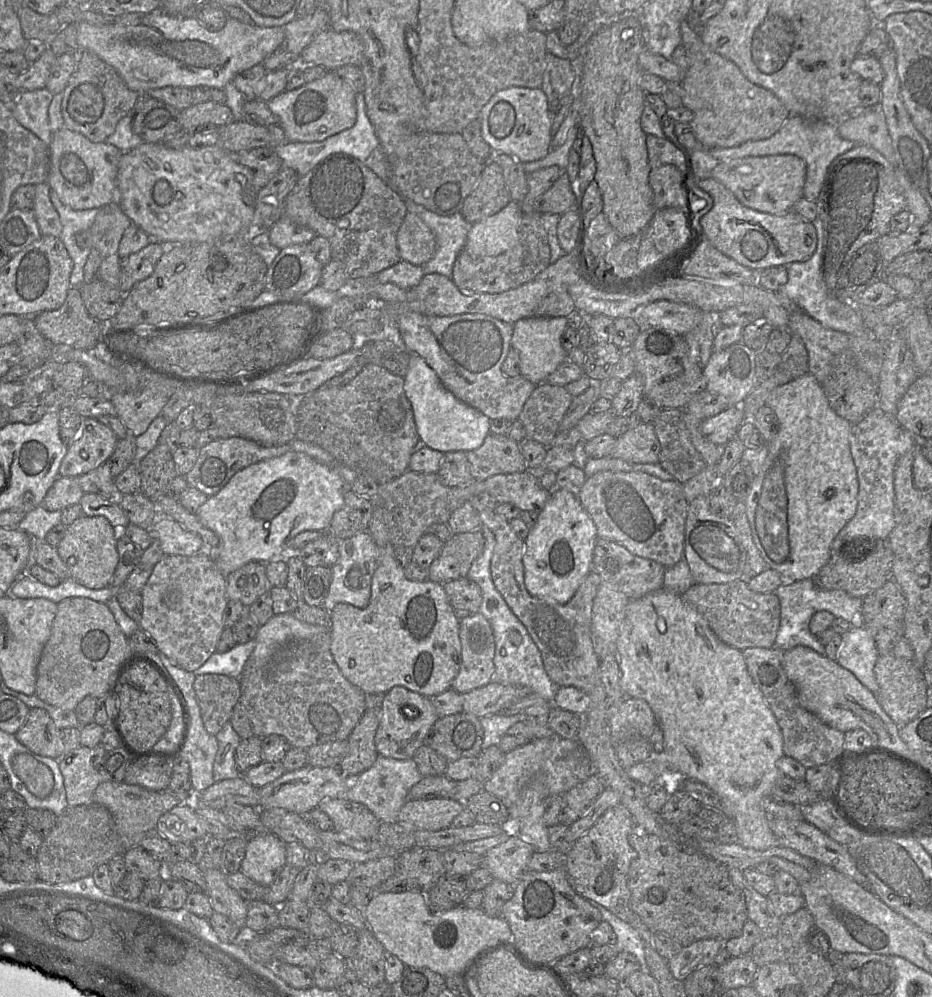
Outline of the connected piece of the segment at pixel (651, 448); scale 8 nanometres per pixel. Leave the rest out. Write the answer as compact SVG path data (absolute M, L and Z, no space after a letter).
M641 422L616 439L610 456L631 463L658 463L660 443L653 424Z

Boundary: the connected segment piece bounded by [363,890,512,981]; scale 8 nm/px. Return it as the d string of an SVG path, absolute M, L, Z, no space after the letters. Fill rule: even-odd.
M418 890L403 892L383 892L376 894L363 909L366 926L382 944L388 955L398 957L406 967L430 969L443 977L458 975L461 981L473 969L482 952L489 946L503 940L512 939L507 921L502 917L491 917L482 908L469 909L462 906L451 910L432 913L427 907L425 893Z

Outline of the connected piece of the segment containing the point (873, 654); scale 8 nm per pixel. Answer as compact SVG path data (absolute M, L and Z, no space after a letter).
M852 626L842 635L836 661L876 694L879 686L875 678L874 667L878 656L874 635L864 626Z

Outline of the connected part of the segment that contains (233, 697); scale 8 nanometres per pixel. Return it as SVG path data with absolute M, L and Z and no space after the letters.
M222 674L195 677L194 691L206 731L216 735L230 720L241 695L239 678Z

